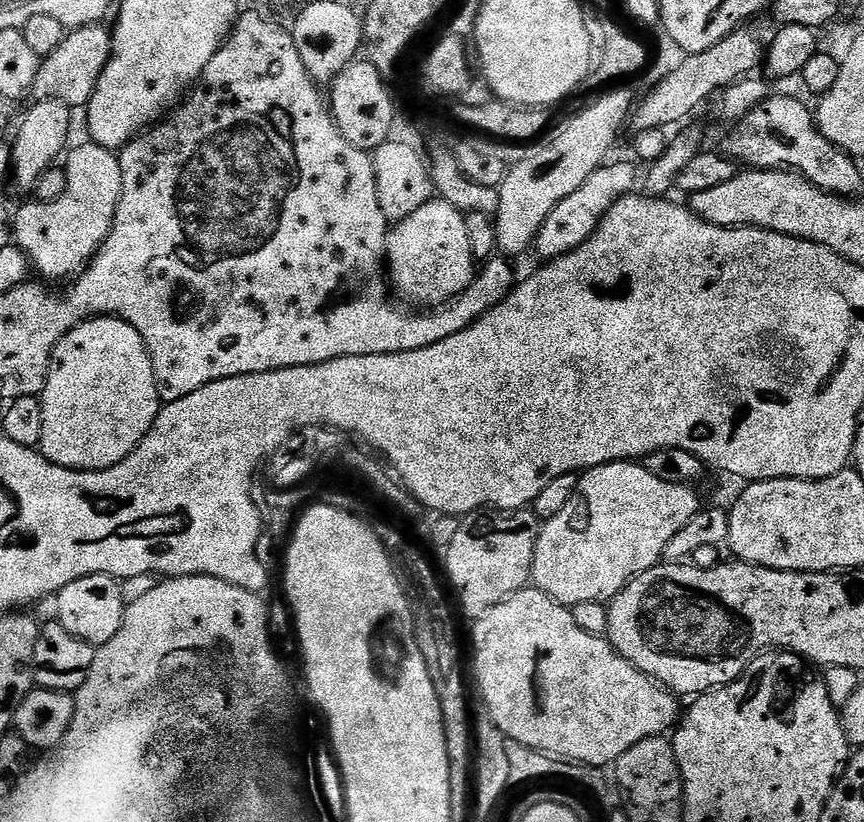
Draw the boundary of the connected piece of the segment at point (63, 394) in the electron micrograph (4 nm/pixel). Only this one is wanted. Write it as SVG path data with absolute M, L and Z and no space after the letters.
M96 314L91 318L85 318L79 324L73 325L57 340L56 345L52 348L52 356L48 359L48 373L44 379L44 388L38 395L42 406L42 438L38 445L39 451L47 456L52 463L65 464L72 468L99 464L107 466L116 464L117 461L124 459L136 448L140 439L152 429L152 424L156 421L156 415L160 413L162 407L162 389L156 382L152 355L148 353L142 334L138 334L138 330L134 330L134 326L130 322L109 314Z

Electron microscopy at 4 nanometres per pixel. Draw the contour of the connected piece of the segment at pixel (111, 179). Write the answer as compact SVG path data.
M93 142L80 144L72 153L69 151L66 171L68 181L66 190L53 200L33 199L32 204L24 204L14 212L14 242L28 255L31 267L36 268L49 281L64 280L75 277L84 271L89 260L96 255L97 249L108 231L112 229L112 219L118 206L118 198L122 194L122 170L120 157L115 151L104 148Z

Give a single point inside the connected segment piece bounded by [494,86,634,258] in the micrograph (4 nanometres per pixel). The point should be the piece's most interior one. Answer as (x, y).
(579, 146)

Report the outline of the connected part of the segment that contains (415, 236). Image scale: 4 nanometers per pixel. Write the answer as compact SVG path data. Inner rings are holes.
M433 198L426 206L418 206L405 220L391 225L386 271L397 297L405 296L412 306L439 306L470 287L478 261L470 250L464 217L465 213L450 202Z

